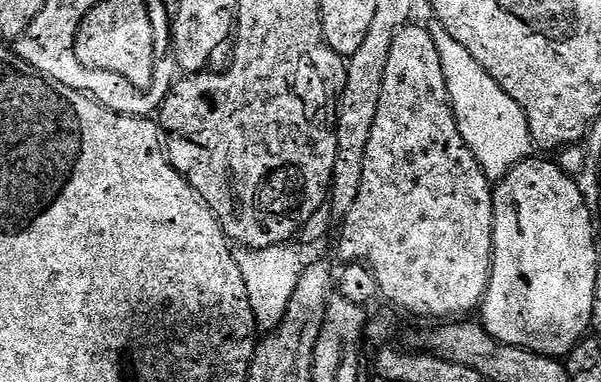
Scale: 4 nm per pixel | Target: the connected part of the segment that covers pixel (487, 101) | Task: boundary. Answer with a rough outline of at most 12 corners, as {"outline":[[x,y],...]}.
{"outline":[[431,33],[460,137],[488,179],[533,149],[517,102]]}

